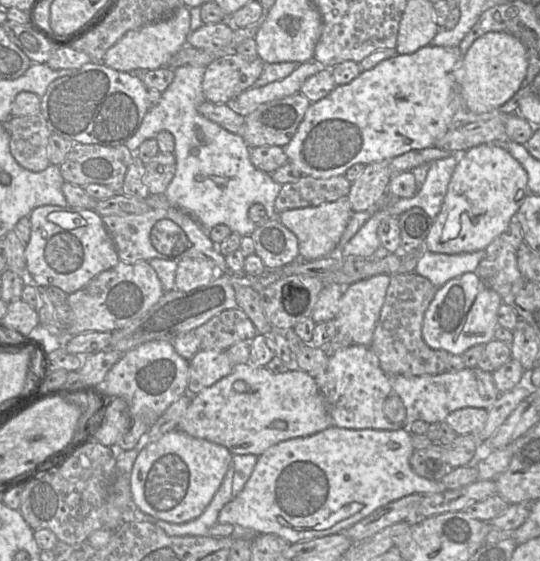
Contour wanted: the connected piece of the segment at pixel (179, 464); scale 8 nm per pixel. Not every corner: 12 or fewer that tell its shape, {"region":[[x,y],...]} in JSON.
{"region":[[173,430],[143,444],[133,507],[169,523],[199,517],[232,462]]}

